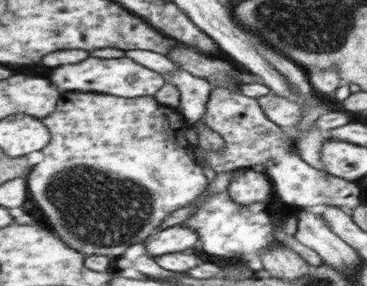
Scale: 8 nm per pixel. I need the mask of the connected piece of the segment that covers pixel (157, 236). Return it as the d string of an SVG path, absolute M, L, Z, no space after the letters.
M182 224L157 230L144 240L144 246L150 256L162 256L197 247L198 236L196 230Z

